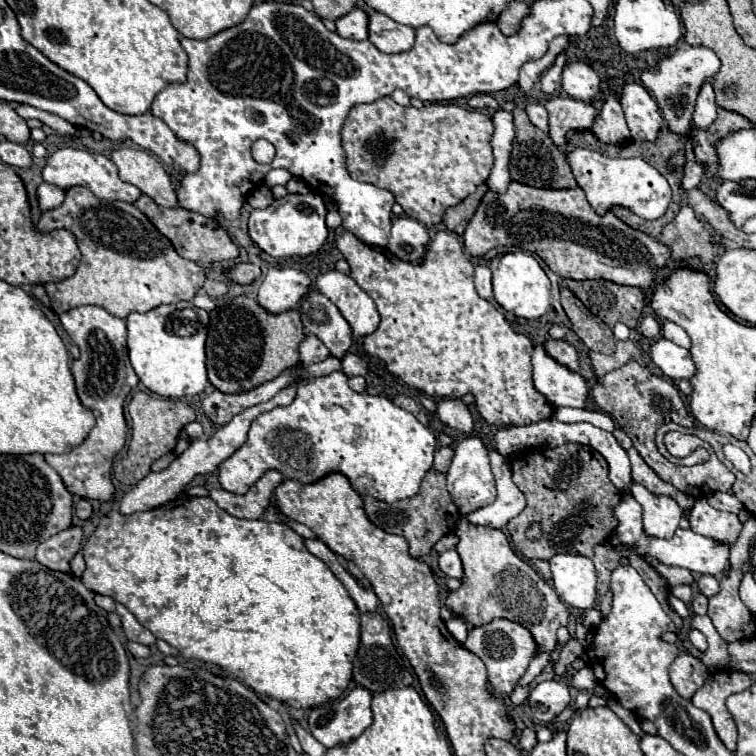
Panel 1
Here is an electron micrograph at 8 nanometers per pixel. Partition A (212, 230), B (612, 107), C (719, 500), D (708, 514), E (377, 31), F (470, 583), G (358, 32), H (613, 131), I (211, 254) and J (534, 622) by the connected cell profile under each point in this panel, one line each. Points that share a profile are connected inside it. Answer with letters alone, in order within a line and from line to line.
A I
B H
C
D
E
F J
G

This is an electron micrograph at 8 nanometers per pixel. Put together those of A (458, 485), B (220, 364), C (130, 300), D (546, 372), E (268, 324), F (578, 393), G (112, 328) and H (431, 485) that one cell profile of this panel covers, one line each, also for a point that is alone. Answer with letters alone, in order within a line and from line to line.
A
B E
C
D F
G
H

